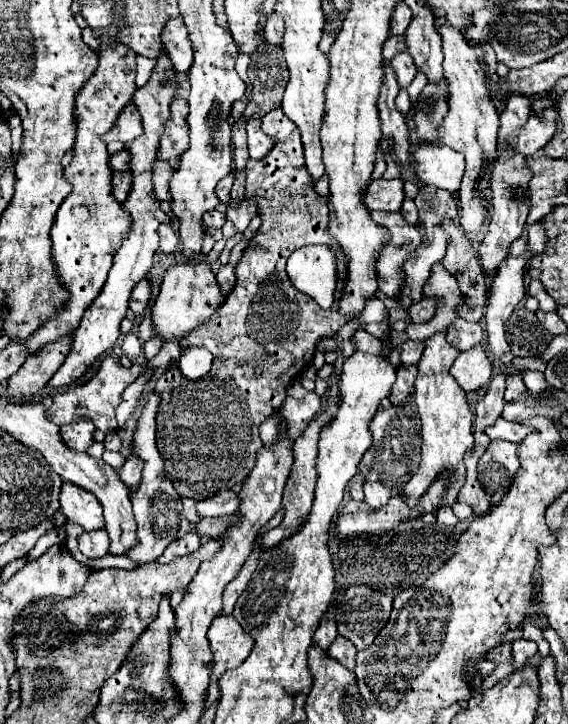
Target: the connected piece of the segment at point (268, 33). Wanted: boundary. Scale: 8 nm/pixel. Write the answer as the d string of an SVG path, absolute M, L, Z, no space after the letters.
M269 15L263 31L265 31L265 41L267 41L269 45L281 45L281 43L283 43L285 25L283 25L281 17L277 17L277 15Z

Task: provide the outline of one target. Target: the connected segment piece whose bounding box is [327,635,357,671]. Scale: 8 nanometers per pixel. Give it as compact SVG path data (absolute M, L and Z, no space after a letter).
M339 635L339 637L331 643L331 647L327 649L327 653L333 655L333 659L337 659L337 661L339 661L341 665L345 665L349 671L355 669L357 649L355 649L355 645L353 645L349 639L345 639L345 637Z

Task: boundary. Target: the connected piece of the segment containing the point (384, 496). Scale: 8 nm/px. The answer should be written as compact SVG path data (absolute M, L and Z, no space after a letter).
M365 481L363 487L365 487L365 501L367 501L373 509L383 507L383 505L389 501L389 497L393 497L393 495L391 495L391 489L387 489L385 485L381 485L379 481L375 481L375 483Z

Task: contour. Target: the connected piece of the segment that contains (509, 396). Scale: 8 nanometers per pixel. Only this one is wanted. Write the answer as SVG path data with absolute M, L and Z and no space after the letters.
M511 373L507 377L507 389L505 389L505 401L515 401L525 391L523 377L519 373Z

